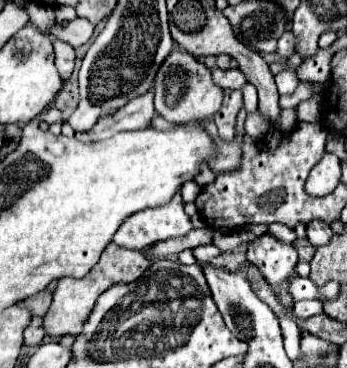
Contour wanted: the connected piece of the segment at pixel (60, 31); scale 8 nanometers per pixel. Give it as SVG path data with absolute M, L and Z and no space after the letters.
M74 18L74 20L68 22L68 26L64 26L64 28L58 28L58 26L52 28L52 34L54 34L56 38L68 42L68 44L74 46L74 48L78 48L78 46L82 46L84 42L88 42L90 36L92 36L92 32L94 32L94 24L90 24L86 18Z

